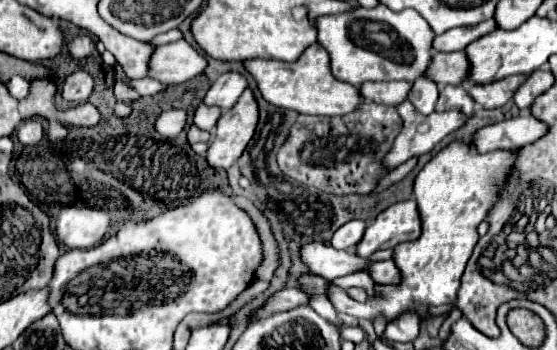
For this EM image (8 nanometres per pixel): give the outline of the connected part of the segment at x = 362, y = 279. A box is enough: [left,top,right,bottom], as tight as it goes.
[332,269,374,297]

